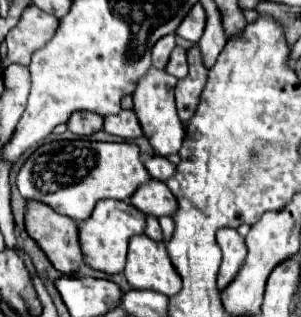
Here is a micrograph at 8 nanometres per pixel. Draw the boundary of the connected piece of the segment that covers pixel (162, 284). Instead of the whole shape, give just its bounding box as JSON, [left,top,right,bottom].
[124,234,182,298]

